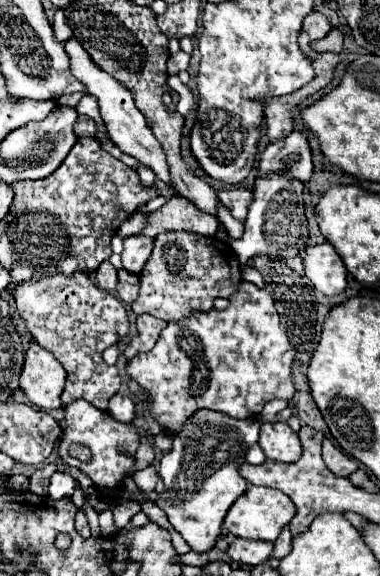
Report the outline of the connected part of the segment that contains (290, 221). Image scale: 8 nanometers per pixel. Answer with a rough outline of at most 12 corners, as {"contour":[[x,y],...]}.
{"contour":[[260,174],[244,238],[240,264],[256,254],[298,256],[308,224],[304,184]]}

